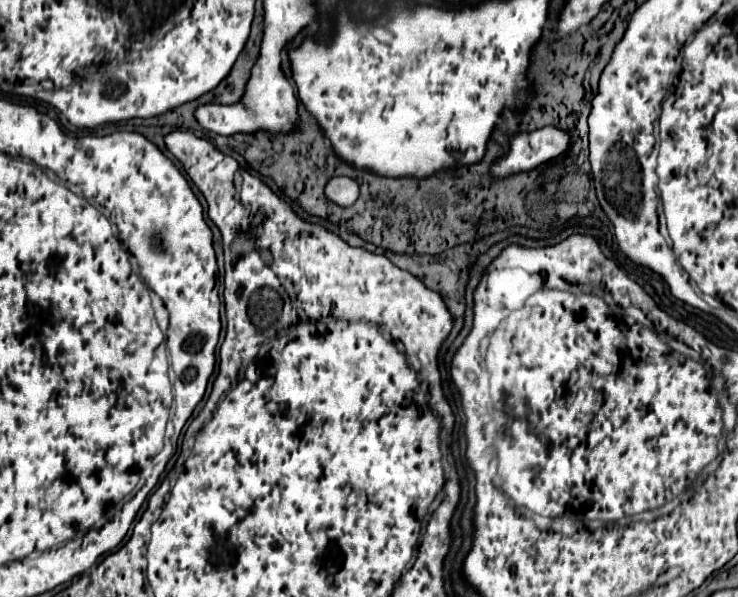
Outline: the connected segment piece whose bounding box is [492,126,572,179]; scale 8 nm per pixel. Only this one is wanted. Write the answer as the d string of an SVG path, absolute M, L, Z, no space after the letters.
M546 126L532 133L518 133L510 141L510 151L504 159L492 165L492 175L502 179L518 171L530 171L538 165L562 157L572 145L569 134L557 127Z

